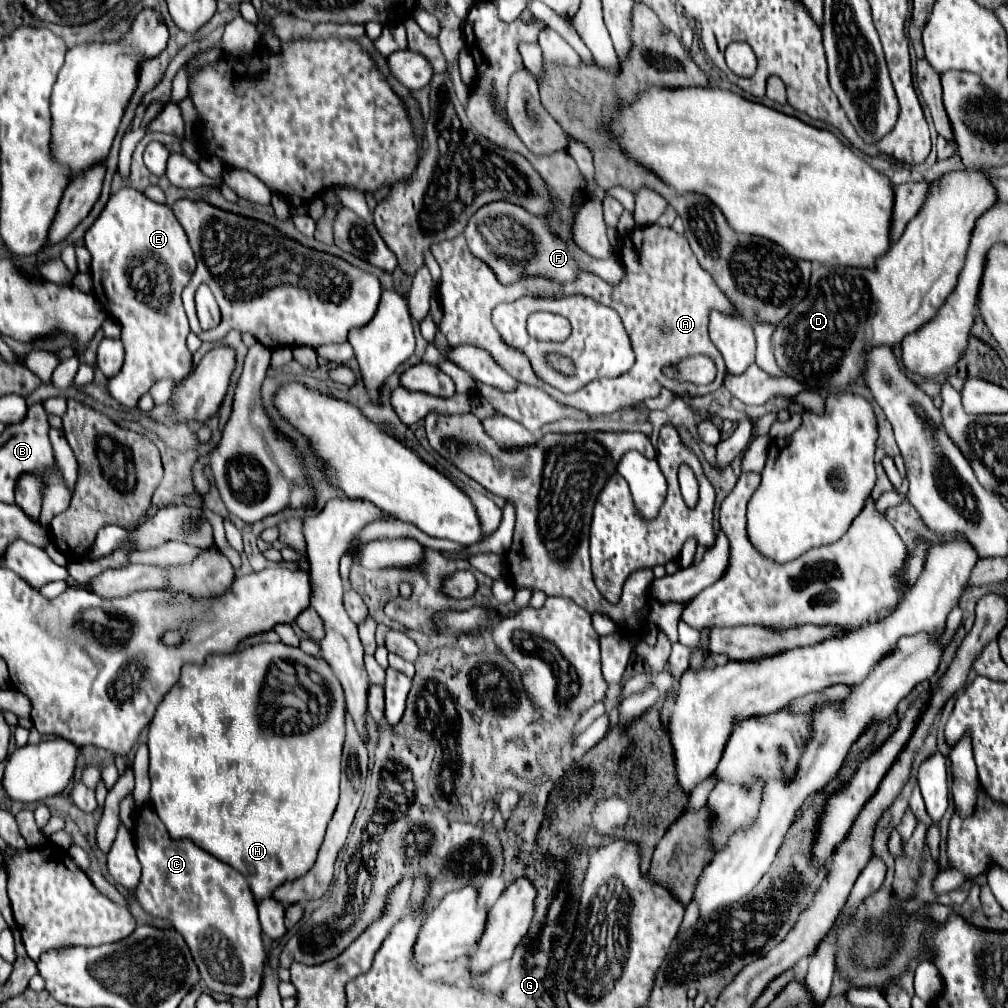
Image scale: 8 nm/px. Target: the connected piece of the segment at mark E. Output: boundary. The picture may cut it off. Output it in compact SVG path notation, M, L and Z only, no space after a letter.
M121 188L119 192L111 194L99 218L85 232L85 246L93 256L93 292L101 292L105 296L105 310L121 324L121 342L125 344L125 364L121 368L121 376L109 380L109 392L121 406L125 404L127 408L137 406L137 400L145 392L149 392L147 388L151 388L157 380L183 380L193 368L193 358L185 344L185 338L189 334L189 322L181 304L181 292L189 284L195 270L195 256L185 236L185 230L181 228L173 212L169 212L171 208L167 204L155 204L133 188Z

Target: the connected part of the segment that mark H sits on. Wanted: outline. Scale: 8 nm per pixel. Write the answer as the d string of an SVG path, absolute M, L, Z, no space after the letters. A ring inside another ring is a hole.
M263 642L263 644L253 644L253 646L249 646L249 648L245 648L245 650L243 650L243 652L231 652L231 654L215 654L215 656L209 656L209 658L207 658L207 662L205 662L205 666L185 666L185 668L183 668L183 670L181 670L181 678L179 678L179 682L177 682L177 684L175 684L175 686L173 686L173 688L171 688L171 692L167 692L167 694L165 694L165 698L163 698L163 702L161 702L161 704L159 704L159 706L157 706L157 710L155 710L155 716L153 716L153 720L151 720L151 724L149 724L149 740L147 740L147 744L149 744L149 778L151 778L151 800L153 800L153 804L155 804L155 810L157 810L157 814L159 814L159 818L161 818L161 820L163 820L163 824L165 824L165 826L167 826L167 830L169 830L169 834L171 834L171 836L173 836L173 838L191 838L191 840L193 840L193 842L195 842L195 844L199 844L199 846L201 846L201 848L203 848L203 850L205 850L205 852L209 852L209 854L213 854L213 856L215 856L215 858L219 858L219 860L221 860L221 862L225 862L225 864L229 864L229 866L233 866L233 868L235 868L235 870L237 870L237 872L241 872L241 874L243 874L243 876L245 876L245 880L247 880L247 882L249 882L249 886L251 886L251 892L253 892L253 896L255 896L255 900L265 900L265 898L271 898L271 896L273 896L273 892L275 892L275 890L277 890L277 888L279 888L279 886L281 886L281 884L283 884L283 882L289 882L289 880L297 880L297 878L301 878L301 876L303 876L303 874L305 874L305 872L307 872L307 870L309 870L309 868L311 868L311 866L313 866L313 860L315 860L315 858L317 858L317 850L319 850L319 846L321 846L321 842L323 842L323 836L325 836L325 828L327 828L327 822L329 822L329 820L331 820L331 816L333 816L333 812L335 812L335 806L337 806L337 800L339 800L339 776L341 776L341 756L343 756L343 744L345 744L345 712L347 712L347 708L345 708L345 694L343 694L343 688L341 688L341 684L339 684L339 680L337 680L337 676L333 676L333 670L331 670L331 668L329 668L329 664L325 664L325 660L323 660L323 658L315 658L315 656L309 656L309 654L305 654L305 652L303 652L303 650L301 650L301 648L293 648L293 646L287 646L287 644L283 644L283 642L275 642L275 644L271 644L271 642ZM283 652L297 652L297 662L299 662L299 664L305 664L305 668L313 668L313 670L315 670L315 672L321 672L321 678L323 678L323 680L325 680L325 684L329 684L329 692L331 692L331 696L333 696L333 708L331 708L331 710L329 710L329 716L327 716L327 720L325 720L325 722L323 722L323 724L319 724L319 722L321 722L321 720L323 720L323 718L325 718L325 716L321 716L321 712L319 712L319 718L315 718L315 722L311 722L311 724L313 724L313 726L311 726L311 724L307 724L307 722L297 722L297 716L295 716L295 718L291 718L291 716L289 716L289 718L287 718L287 716L279 716L279 712L283 712L283 706L281 706L281 704L279 704L279 702L277 702L277 700L275 700L275 696L273 696L273 698L271 698L271 696L267 696L267 692L265 692L265 688L261 688L261 686L263 686L263 680L265 680L265 674L267 674L267 668L269 668L269 664L273 664L273 660L275 660L275 658L283 658ZM261 690L263 690L263 702L265 702L265 706L267 706L267 716L271 716L271 726L267 726L267 718L261 718L261 722L259 722L259 694L261 694ZM283 726L285 726L285 728L289 728L289 730L291 730L291 728L295 728L295 730L293 730L293 732L291 732L291 734L287 734L287 732L283 732Z

